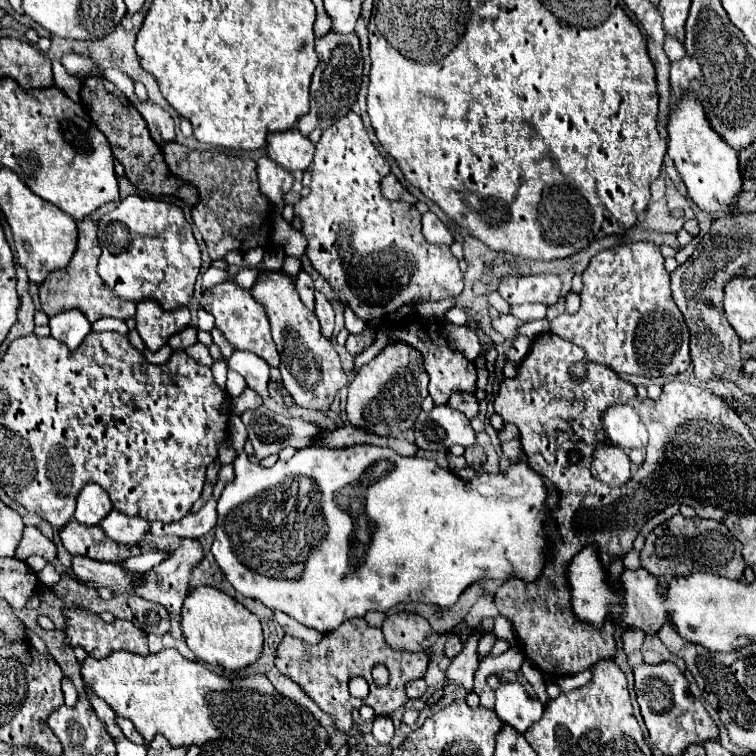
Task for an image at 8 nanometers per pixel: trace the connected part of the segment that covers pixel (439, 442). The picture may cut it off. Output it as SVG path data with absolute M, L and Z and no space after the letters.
M435 406L429 414L421 414L415 422L415 442L429 452L447 450L453 444L469 448L475 444L475 430L471 422L449 406Z

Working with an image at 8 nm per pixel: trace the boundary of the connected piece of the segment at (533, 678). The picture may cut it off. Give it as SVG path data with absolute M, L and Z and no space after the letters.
M525 656L524 662L521 666L521 671L524 677L532 685L536 696L539 698L542 704L546 704L551 699L546 692L546 685L542 676L542 672L539 672L537 668L533 667L531 661Z

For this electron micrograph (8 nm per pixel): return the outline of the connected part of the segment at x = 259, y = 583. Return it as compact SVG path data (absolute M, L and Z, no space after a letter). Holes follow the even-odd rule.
M361 444L361 446L351 446L351 448L309 446L303 450L297 450L291 460L279 460L271 468L263 468L261 464L251 462L247 452L241 450L241 452L237 452L233 466L235 466L235 480L233 480L233 484L225 486L225 490L219 498L219 504L217 504L219 520L215 526L215 542L211 548L217 564L221 566L227 580L239 594L261 600L267 608L281 610L281 612L293 616L303 626L315 628L321 634L333 632L333 628L339 628L345 620L365 616L369 610L387 612L389 608L397 606L399 602L427 602L427 604L437 604L443 608L453 606L457 602L457 598L461 596L461 592L469 584L473 584L481 578L503 578L505 580L515 574L527 582L533 582L545 564L545 544L547 544L545 534L543 534L545 486L543 486L541 476L537 472L533 472L525 462L509 466L509 470L505 474L497 474L497 476L481 474L481 476L473 478L471 482L463 482L461 478L453 476L451 472L439 468L433 460L417 458L417 456L403 458L397 452L393 452L391 448ZM367 474L383 474L383 476L371 478L371 484L367 488ZM317 500L321 504L321 516L325 518L327 532L325 532L323 540L315 546L315 502ZM303 548L311 548L309 556L305 556L305 560L303 560Z

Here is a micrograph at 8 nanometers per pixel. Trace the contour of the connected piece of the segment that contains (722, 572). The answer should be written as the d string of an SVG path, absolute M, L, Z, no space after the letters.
M681 514L665 520L659 524L647 538L641 550L641 566L649 570L659 580L661 596L667 596L669 580L677 576L689 576L693 572L711 572L725 578L741 580L745 572L745 558L743 558L743 544L719 522L685 518Z

